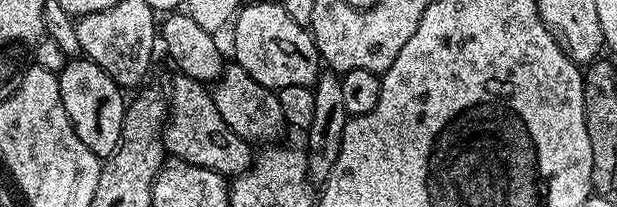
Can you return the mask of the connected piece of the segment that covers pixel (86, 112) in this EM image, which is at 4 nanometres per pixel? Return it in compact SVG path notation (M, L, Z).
M87 58L69 59L58 75L62 102L66 106L66 114L78 138L86 142L86 146L95 156L111 156L112 151L118 146L124 125L126 96L120 85L115 84L93 60Z

